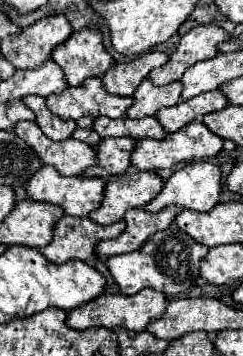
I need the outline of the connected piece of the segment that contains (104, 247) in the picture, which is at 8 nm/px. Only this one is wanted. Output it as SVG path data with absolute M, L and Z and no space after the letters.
M167 206L159 212L147 212L143 208L135 208L135 210L127 210L125 214L125 222L127 228L119 238L113 240L103 240L97 246L97 256L101 260L115 256L115 254L123 254L123 252L133 252L137 248L141 248L147 238L159 230L167 230L169 224L175 220L175 216L179 214L177 206Z

